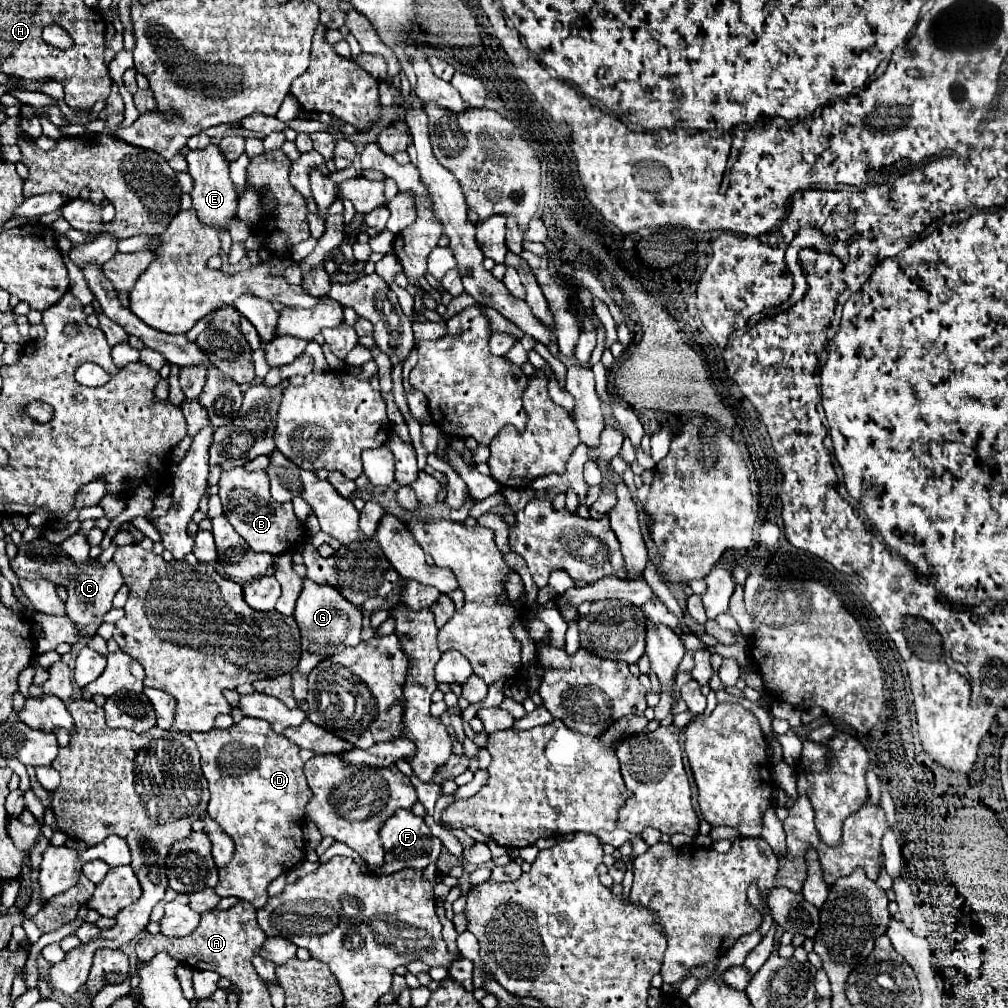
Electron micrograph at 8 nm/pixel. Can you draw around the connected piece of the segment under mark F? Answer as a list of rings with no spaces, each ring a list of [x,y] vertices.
[[[399,810],[387,824],[381,828],[381,840],[385,848],[385,866],[383,872],[399,872],[403,868],[417,868],[423,870],[439,858],[441,840],[435,838],[421,816],[415,816],[411,810]]]

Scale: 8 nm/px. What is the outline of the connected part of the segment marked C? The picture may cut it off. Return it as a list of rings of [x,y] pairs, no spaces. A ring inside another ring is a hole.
[[[37,538],[29,544],[23,544],[17,556],[11,560],[11,568],[19,578],[27,578],[27,580],[47,578],[47,580],[53,580],[53,584],[57,586],[65,586],[67,590],[65,604],[69,608],[67,616],[77,624],[81,638],[97,634],[97,628],[101,626],[105,612],[111,610],[111,600],[115,592],[123,586],[121,572],[113,560],[107,564],[97,564],[97,560],[89,558],[77,564],[67,556],[67,552],[59,544],[53,544],[47,538]]]

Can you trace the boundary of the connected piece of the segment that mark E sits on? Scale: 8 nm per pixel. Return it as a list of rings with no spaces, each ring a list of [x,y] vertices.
[[[207,146],[205,150],[191,150],[187,154],[187,162],[189,162],[189,174],[195,182],[191,198],[199,222],[203,226],[227,230],[231,220],[237,216],[237,194],[229,178],[229,162],[225,160],[225,156],[219,152],[217,146]]]

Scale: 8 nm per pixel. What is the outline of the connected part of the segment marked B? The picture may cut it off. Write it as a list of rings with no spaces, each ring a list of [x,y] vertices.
[[[239,466],[229,472],[223,472],[219,480],[219,498],[223,504],[225,518],[255,552],[267,552],[271,556],[277,556],[279,552],[291,552],[291,548],[295,550],[305,540],[307,532],[303,522],[297,520],[293,504],[275,504],[271,500],[269,478],[263,470],[247,472],[243,466]]]

